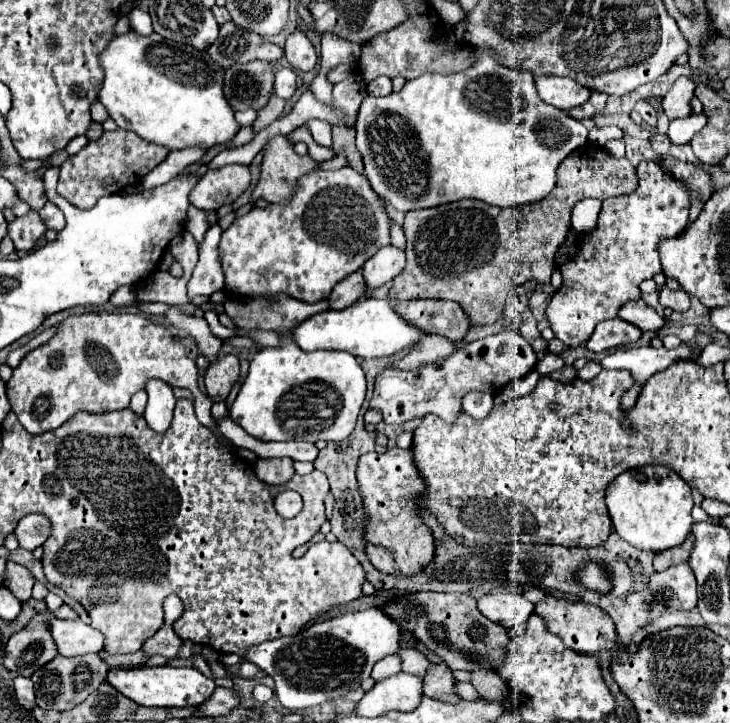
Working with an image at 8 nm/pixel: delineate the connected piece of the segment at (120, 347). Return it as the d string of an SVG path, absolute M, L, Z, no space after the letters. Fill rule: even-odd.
M92 312L92 314L82 314L82 316L70 316L70 318L66 318L66 320L60 324L60 330L58 330L44 346L40 346L40 348L28 352L28 356L20 362L20 366L14 370L10 382L6 384L6 394L8 394L10 408L12 408L12 412L18 416L20 424L22 424L30 434L44 434L44 432L48 432L48 430L60 428L60 426L62 426L70 416L74 416L76 412L100 414L100 412L112 412L112 410L124 410L124 408L128 408L130 398L132 398L136 392L144 390L144 388L146 388L146 382L152 380L152 378L162 380L162 382L168 382L168 386L172 386L172 388L188 388L188 390L192 390L194 394L198 392L198 380L196 380L196 378L198 378L198 370L196 370L196 364L194 364L194 360L188 356L184 344L182 344L180 340L176 340L176 338L172 336L172 332L170 332L166 326L154 324L154 322L146 320L144 316L140 316L140 314L130 314L130 312Z

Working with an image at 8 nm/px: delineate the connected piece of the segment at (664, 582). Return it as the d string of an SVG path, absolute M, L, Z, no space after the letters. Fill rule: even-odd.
M682 562L650 578L648 588L660 588L660 602L676 610L696 608L696 578L692 568Z

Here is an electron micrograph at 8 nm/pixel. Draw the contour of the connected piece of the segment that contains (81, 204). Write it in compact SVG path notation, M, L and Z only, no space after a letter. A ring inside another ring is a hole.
M128 130L104 132L104 136L100 140L88 142L88 146L82 152L70 156L60 166L58 192L68 202L72 202L72 206L76 206L80 210L88 210L96 204L96 200L100 196L116 194L124 186L134 186L136 182L142 182L142 178L152 168L156 168L166 156L168 156L168 148L150 144Z

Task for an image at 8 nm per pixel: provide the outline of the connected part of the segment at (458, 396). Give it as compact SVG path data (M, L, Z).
M506 330L484 340L462 344L460 352L454 352L452 356L446 356L436 364L426 364L416 370L382 370L376 376L370 408L376 408L388 424L402 424L414 418L424 418L428 414L436 414L446 422L454 422L458 412L462 410L462 396L472 390L494 394L504 384L514 382L534 370L536 362L538 358L528 340L520 332Z

